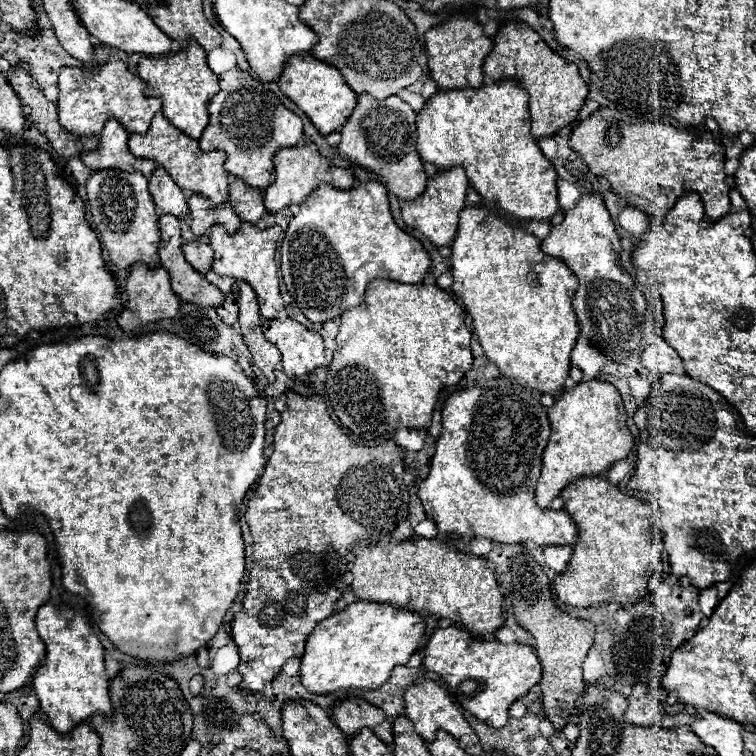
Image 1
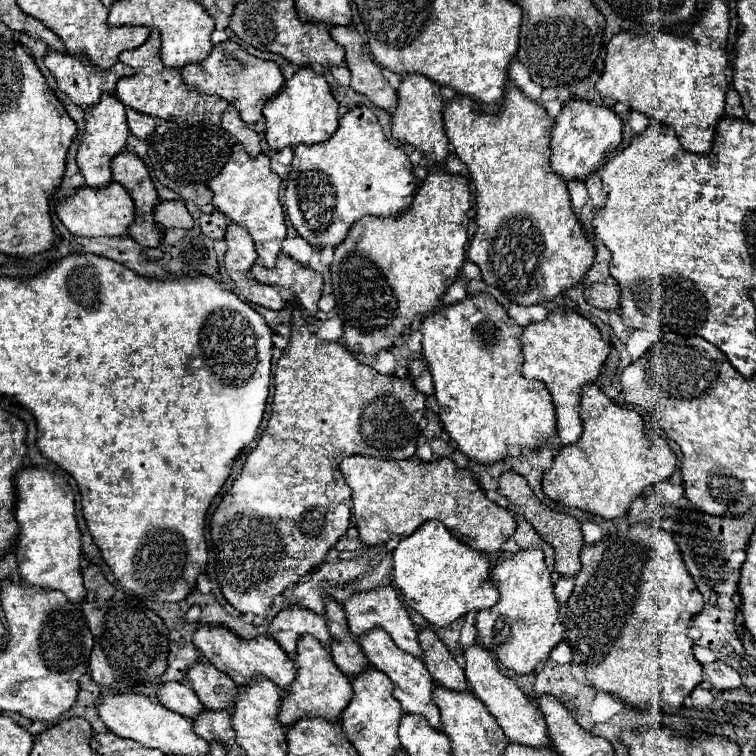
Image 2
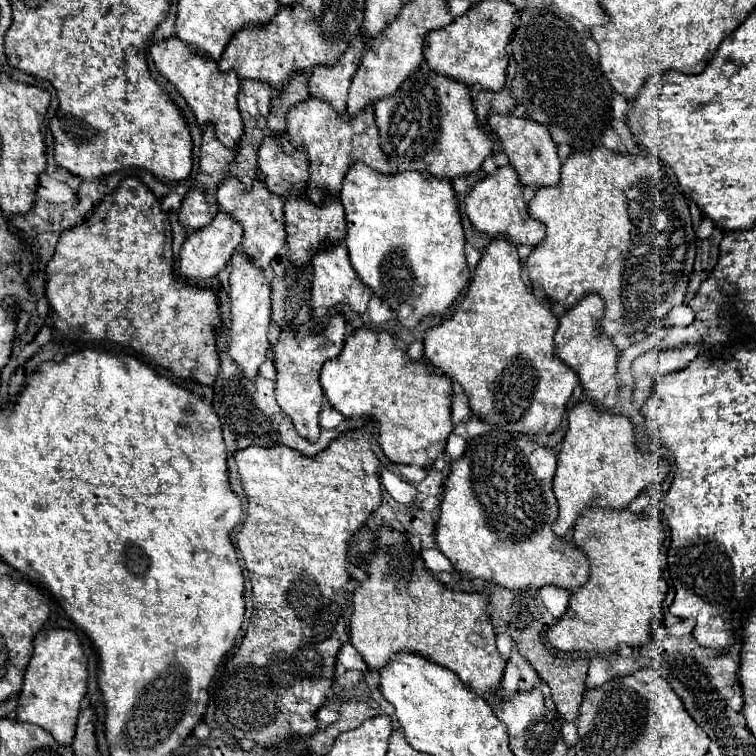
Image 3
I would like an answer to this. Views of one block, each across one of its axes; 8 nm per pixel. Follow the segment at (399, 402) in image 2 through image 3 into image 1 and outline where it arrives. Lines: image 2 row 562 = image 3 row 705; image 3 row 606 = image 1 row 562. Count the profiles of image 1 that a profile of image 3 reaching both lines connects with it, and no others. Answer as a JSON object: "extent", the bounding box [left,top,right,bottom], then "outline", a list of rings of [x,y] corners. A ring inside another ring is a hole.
{"extent":[232,392,410,692],"outline":[[[286,392],[286,410],[282,412],[282,422],[276,426],[274,452],[266,462],[264,474],[260,476],[258,488],[248,500],[244,514],[254,538],[256,562],[250,568],[242,610],[232,622],[232,638],[240,650],[238,672],[244,676],[238,686],[240,690],[262,692],[288,658],[302,654],[306,638],[316,624],[334,614],[334,602],[346,588],[342,578],[348,572],[348,560],[340,558],[340,554],[348,554],[354,544],[360,544],[360,540],[390,534],[408,518],[410,494],[402,474],[402,448],[396,450],[394,442],[384,442],[372,450],[360,446],[330,418],[322,396]]]}

